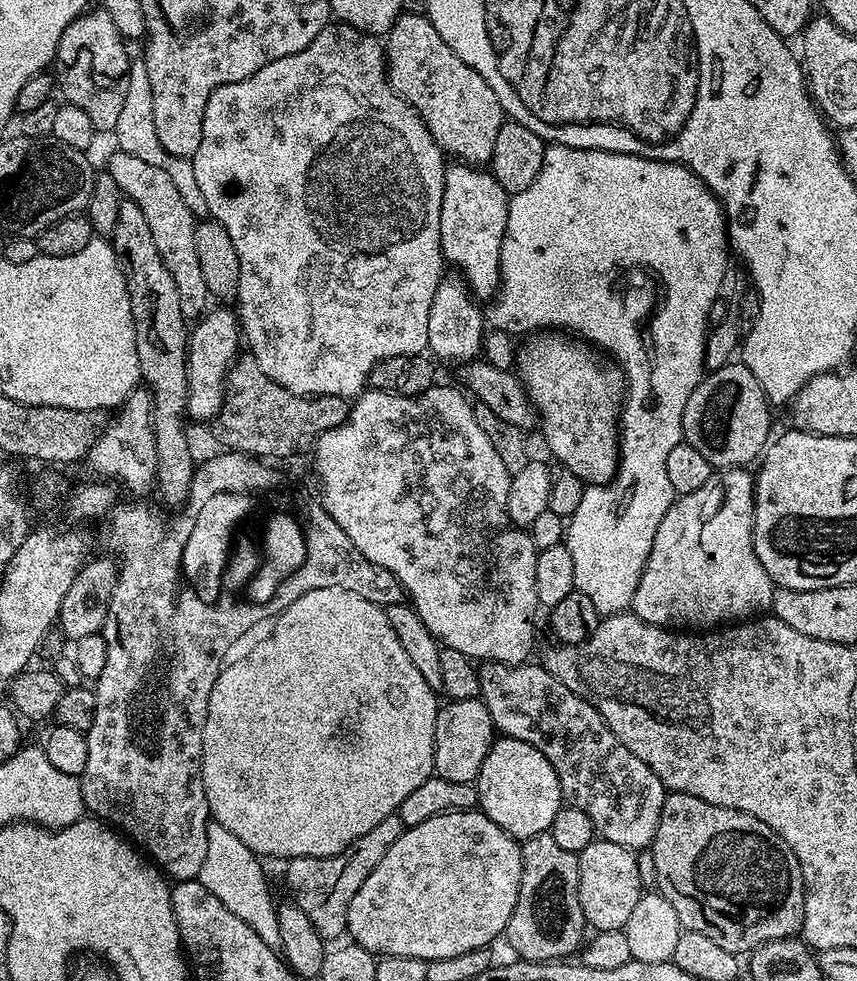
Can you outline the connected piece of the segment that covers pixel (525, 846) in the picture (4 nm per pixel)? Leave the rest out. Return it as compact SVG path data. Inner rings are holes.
M551 831L531 836L520 844L522 882L518 902L506 929L506 941L524 962L560 962L585 943L586 921L582 902L578 902L578 866L580 857L562 850Z

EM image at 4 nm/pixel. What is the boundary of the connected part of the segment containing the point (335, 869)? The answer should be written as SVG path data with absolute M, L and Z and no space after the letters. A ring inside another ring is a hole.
M393 814L382 818L378 826L373 826L367 834L362 834L342 854L334 854L326 858L294 858L287 861L284 872L284 880L288 883L288 892L291 903L301 908L303 914L310 918L314 930L325 941L336 942L348 931L348 911L350 910L350 898L358 894L358 886L374 874L374 866L386 858L386 850L398 842L398 838L404 833L405 826L399 814Z

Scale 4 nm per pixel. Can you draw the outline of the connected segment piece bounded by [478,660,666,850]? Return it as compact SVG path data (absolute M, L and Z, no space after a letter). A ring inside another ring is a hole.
M490 660L479 665L479 699L484 701L486 710L490 710L493 724L503 735L530 742L534 750L546 754L550 766L554 766L554 774L558 774L563 803L586 813L599 839L618 842L618 846L633 850L647 849L658 830L658 818L666 795L658 774L620 744L594 705L562 686L562 682L555 680L539 663L532 663L499 664Z

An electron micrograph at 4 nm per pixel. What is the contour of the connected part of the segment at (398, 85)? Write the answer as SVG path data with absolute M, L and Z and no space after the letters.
M405 11L394 22L386 37L386 71L394 91L419 114L441 152L473 166L489 163L494 154L494 140L506 121L505 110L498 102L498 94L486 86L486 78L482 78L478 70L466 66L466 62L442 42L442 34L434 30L427 15Z

